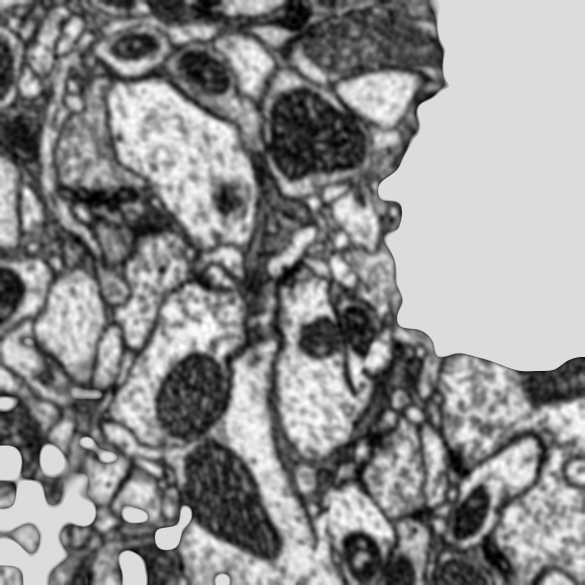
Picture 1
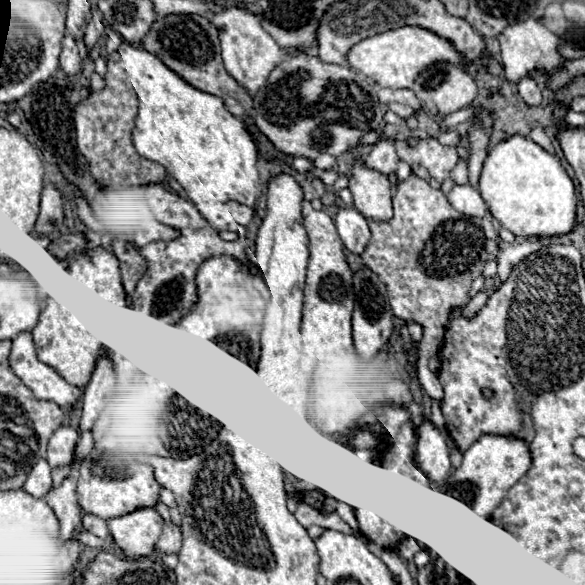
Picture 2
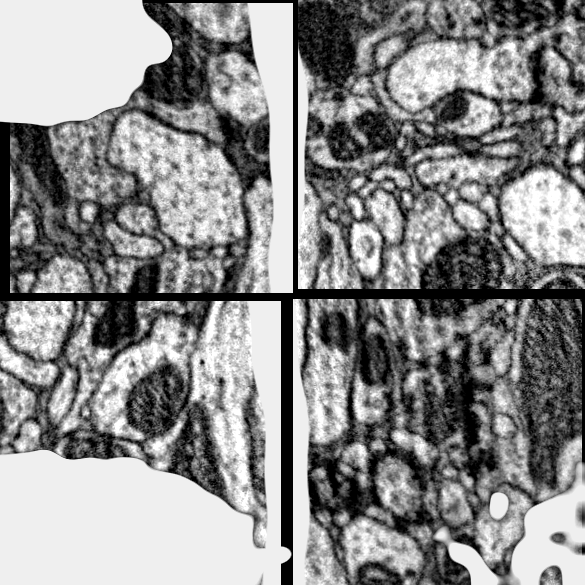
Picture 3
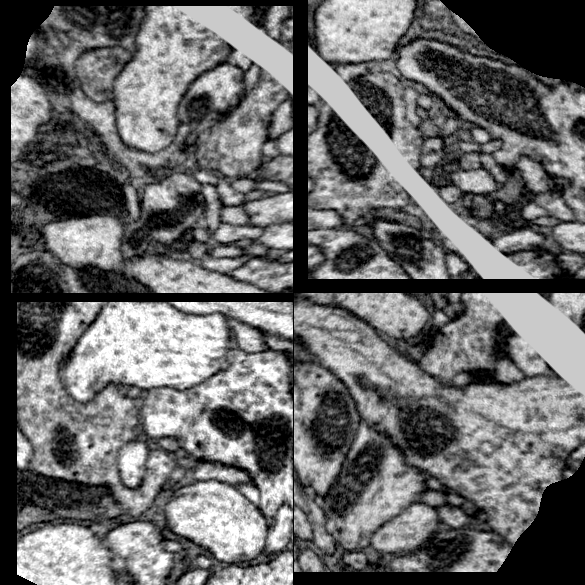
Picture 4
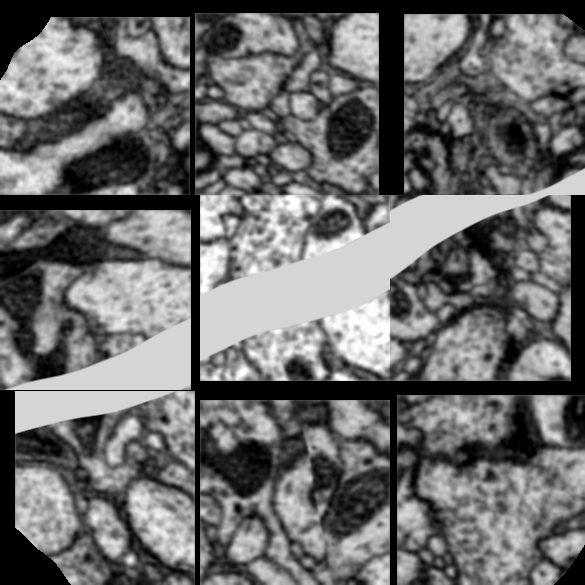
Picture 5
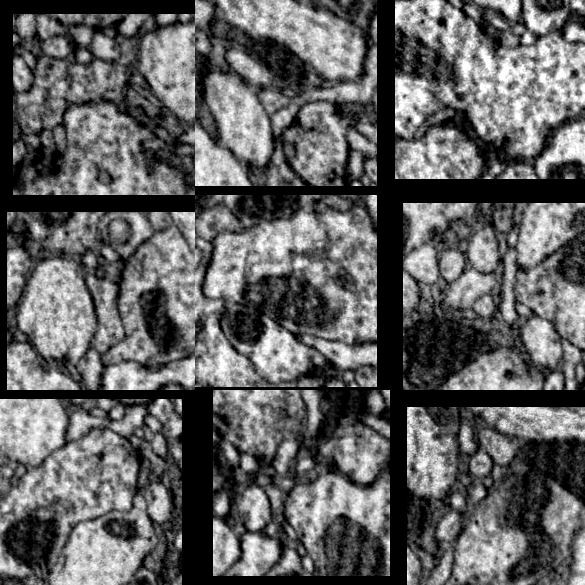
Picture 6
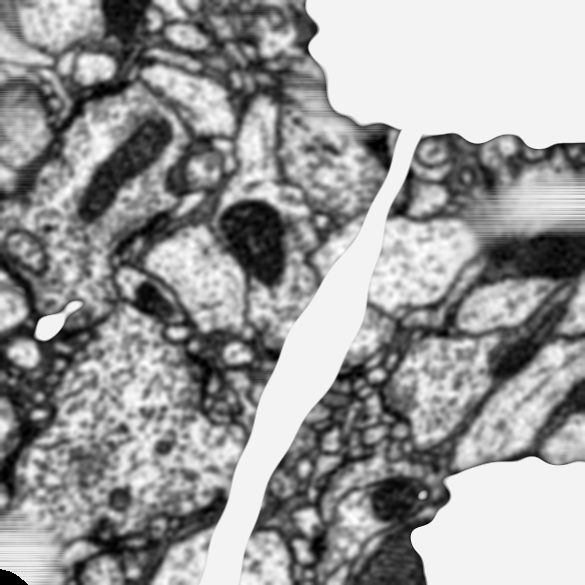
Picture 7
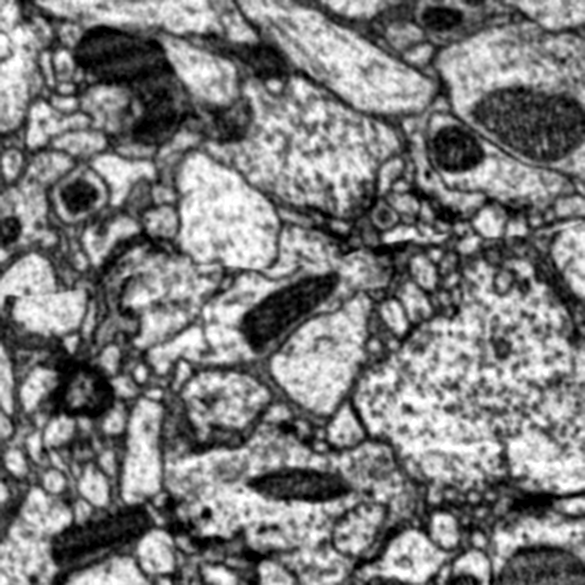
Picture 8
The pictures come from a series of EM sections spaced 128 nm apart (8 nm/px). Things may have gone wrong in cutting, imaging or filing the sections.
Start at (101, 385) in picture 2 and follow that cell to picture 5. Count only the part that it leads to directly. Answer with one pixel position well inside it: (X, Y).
(276, 578)

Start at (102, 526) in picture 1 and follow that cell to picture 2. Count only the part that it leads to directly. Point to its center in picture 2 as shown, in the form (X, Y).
(94, 524)

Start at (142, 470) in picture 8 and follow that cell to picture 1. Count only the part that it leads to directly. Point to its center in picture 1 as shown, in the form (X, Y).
(175, 390)

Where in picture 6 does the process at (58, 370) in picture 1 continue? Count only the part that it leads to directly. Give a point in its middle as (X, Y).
(83, 480)

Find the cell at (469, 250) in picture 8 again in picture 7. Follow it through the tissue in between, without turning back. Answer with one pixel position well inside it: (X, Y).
(304, 468)

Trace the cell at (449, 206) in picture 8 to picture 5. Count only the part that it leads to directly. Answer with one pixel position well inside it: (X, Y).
(250, 83)

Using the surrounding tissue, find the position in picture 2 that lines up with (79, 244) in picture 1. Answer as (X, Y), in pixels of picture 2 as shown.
(100, 233)

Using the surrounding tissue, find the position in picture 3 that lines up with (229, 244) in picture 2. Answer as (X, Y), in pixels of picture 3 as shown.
(193, 257)

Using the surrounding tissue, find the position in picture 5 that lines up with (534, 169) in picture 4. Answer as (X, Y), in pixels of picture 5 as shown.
(509, 220)

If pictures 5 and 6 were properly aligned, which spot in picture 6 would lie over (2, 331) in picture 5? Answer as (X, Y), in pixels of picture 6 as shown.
(497, 506)

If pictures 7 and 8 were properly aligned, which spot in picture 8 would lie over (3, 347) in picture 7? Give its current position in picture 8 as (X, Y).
(443, 540)

